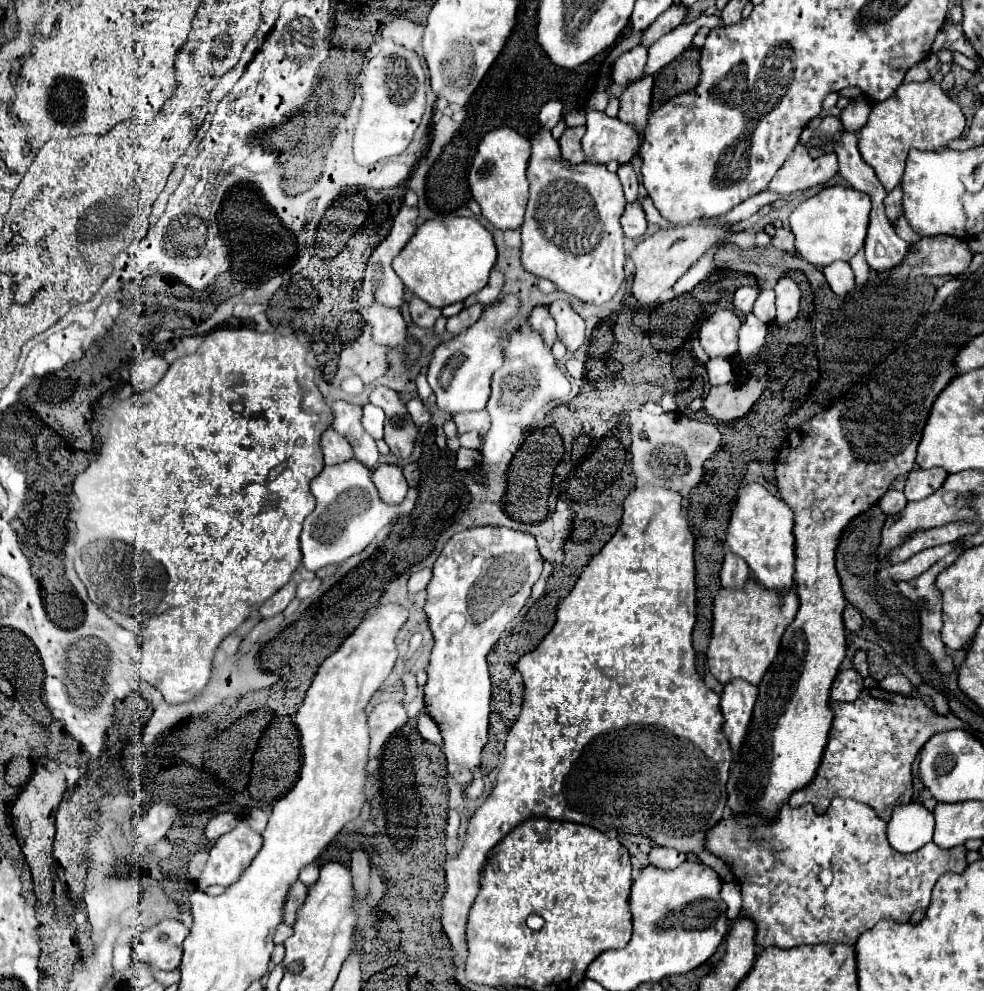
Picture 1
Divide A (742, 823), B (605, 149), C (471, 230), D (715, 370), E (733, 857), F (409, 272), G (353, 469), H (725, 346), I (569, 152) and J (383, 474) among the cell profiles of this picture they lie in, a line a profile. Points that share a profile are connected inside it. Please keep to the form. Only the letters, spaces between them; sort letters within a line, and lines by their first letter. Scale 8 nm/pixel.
A E
B
C F
D
G
H
I
J

